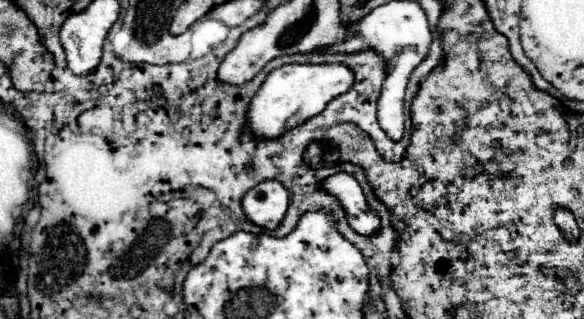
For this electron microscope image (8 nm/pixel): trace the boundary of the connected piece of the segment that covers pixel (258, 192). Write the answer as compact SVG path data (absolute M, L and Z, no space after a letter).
M268 179L258 183L244 195L242 209L252 223L266 229L276 229L286 215L288 201L288 189L280 181Z

